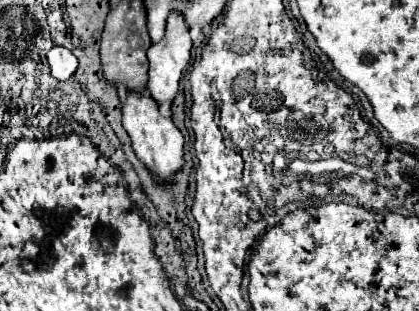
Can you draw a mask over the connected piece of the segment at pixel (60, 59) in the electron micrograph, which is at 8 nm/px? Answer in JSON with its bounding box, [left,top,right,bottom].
[48,47,78,81]

